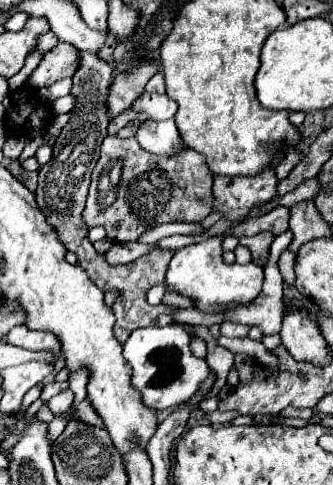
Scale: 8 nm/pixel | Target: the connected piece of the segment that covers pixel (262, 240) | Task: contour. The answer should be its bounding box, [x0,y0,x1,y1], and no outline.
[239,232,275,266]

